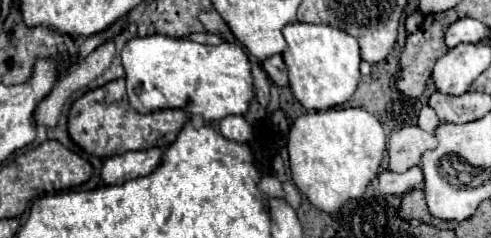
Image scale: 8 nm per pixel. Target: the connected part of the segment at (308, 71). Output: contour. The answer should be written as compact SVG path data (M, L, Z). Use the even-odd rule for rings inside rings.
M292 22L282 30L288 48L282 54L288 68L290 90L306 110L328 110L344 104L356 90L360 80L358 42L348 32L330 24Z

